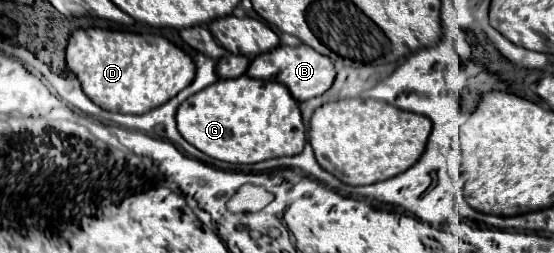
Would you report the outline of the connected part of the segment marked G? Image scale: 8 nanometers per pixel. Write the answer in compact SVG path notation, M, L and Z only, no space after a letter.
M250 76L218 80L190 96L180 104L176 124L192 146L216 160L232 164L256 164L270 158L296 156L306 144L306 128L298 102L284 84L276 80L254 80Z

